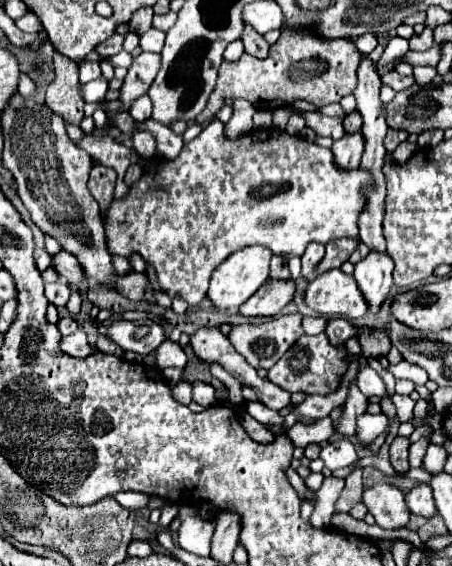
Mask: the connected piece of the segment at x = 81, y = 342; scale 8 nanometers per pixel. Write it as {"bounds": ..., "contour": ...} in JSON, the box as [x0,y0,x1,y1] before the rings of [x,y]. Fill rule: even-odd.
{"bounds":[61,329,97,357],"contour":[[[77,329],[75,333],[63,337],[61,341],[61,349],[73,357],[87,357],[91,355],[93,351],[97,351],[97,347],[93,347],[89,341],[87,341],[87,335],[83,329]]]}

